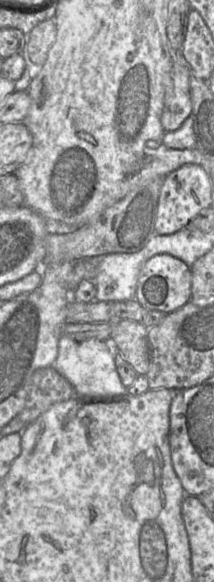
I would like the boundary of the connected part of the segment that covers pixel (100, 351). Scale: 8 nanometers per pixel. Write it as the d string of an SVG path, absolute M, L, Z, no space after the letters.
M63 334L59 340L58 355L53 366L70 382L77 396L107 399L108 397L103 395L124 395L126 393L126 387L123 386L115 367L111 340L76 341Z

